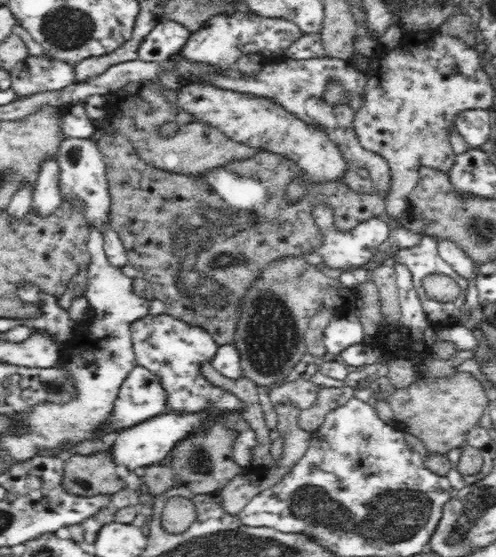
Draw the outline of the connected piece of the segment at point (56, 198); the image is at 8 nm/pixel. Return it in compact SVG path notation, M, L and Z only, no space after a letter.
M55 157L42 162L38 178L34 183L31 208L40 216L50 216L63 202L59 187L60 169Z

